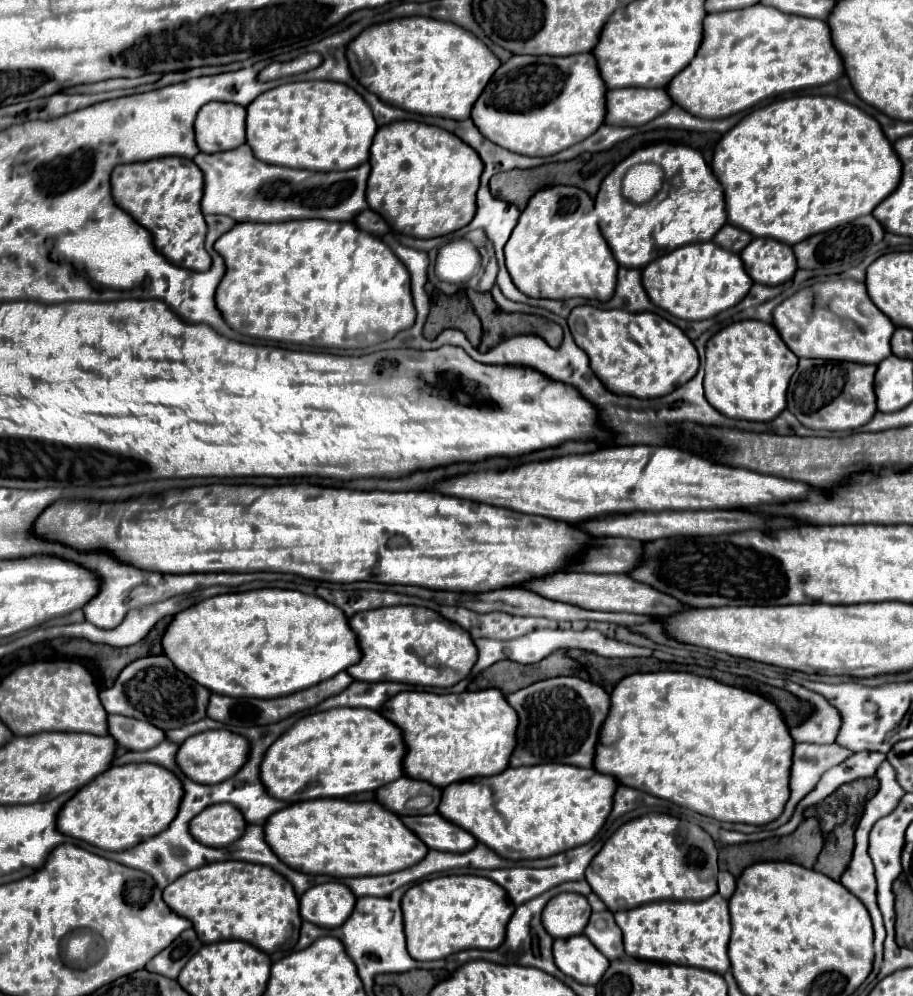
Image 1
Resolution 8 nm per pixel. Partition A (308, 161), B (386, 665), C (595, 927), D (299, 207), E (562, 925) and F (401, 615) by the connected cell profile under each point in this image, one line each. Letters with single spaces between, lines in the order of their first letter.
A
B F
C
D
E

